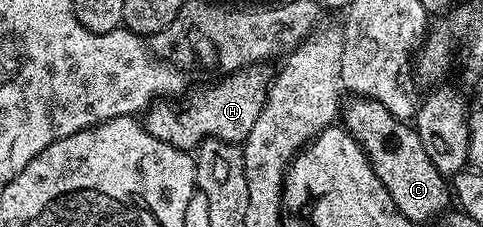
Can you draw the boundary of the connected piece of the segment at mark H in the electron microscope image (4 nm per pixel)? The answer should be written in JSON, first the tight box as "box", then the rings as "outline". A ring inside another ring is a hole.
{"box":[143,65,270,152],"outline":[[[260,65],[247,66],[224,75],[222,82],[197,90],[189,102],[181,100],[158,100],[144,111],[143,121],[151,136],[159,136],[167,144],[186,152],[196,151],[208,138],[221,138],[224,142],[244,143],[251,132],[259,112],[263,112],[265,95],[269,92],[270,71]]]}

